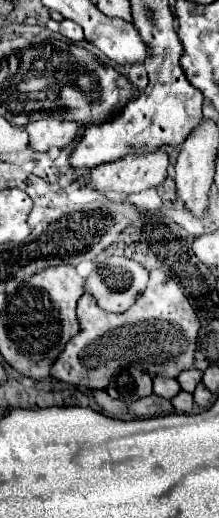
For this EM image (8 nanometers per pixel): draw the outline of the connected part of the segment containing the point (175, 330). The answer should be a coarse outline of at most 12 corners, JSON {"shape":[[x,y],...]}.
{"shape":[[164,272],[110,314],[84,292],[52,376],[106,388],[192,368],[200,320]]}

